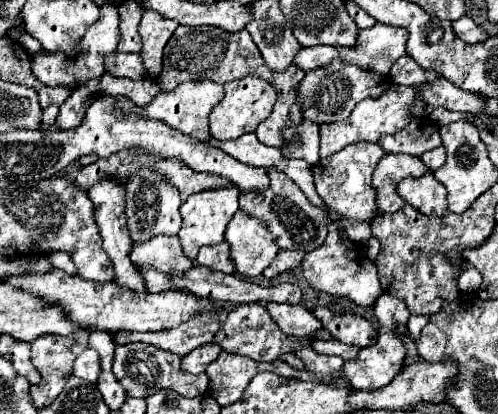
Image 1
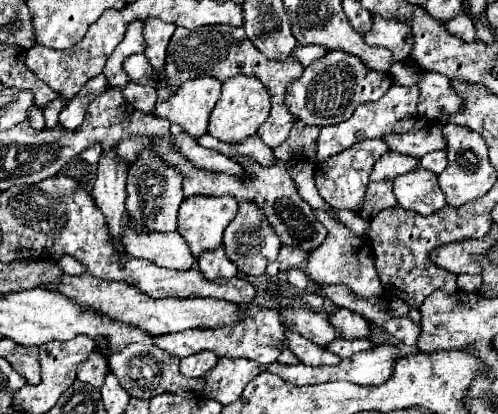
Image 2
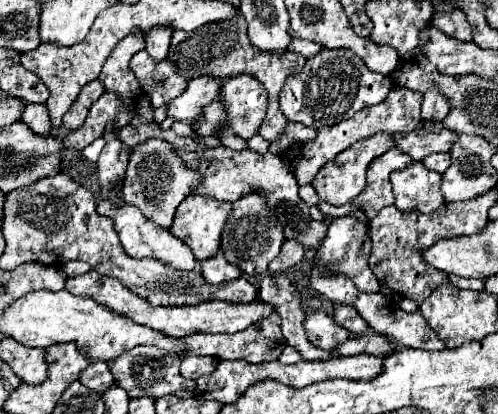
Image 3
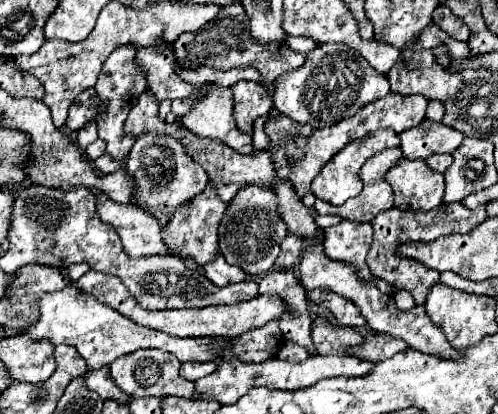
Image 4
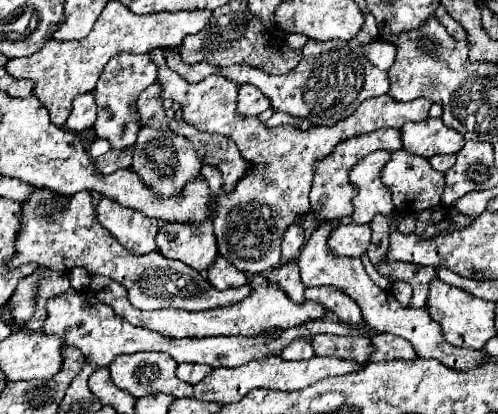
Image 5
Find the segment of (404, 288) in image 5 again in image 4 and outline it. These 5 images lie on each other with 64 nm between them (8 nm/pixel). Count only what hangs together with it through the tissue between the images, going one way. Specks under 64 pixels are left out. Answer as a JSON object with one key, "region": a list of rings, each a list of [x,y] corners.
{"region":[[[396,288],[396,290],[394,290],[394,300],[396,300],[396,306],[398,306],[400,310],[414,308],[414,298],[412,298],[410,292],[404,290],[404,288]]]}

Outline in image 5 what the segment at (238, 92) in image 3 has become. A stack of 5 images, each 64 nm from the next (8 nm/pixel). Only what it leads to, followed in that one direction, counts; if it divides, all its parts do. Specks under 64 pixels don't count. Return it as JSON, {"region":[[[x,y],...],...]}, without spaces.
{"region":[[[242,84],[240,86],[238,112],[242,112],[242,116],[258,116],[268,108],[270,108],[268,98],[258,88],[252,88],[252,84]]]}

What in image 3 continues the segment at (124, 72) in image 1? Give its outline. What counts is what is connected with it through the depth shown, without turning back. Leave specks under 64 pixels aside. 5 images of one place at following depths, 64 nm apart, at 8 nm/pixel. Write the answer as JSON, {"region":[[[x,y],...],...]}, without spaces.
{"region":[[[140,50],[132,58],[130,68],[140,80],[144,92],[152,96],[154,108],[168,104],[170,100],[180,96],[188,86],[188,80],[176,72],[176,68],[168,62],[168,58],[164,58],[162,62],[156,62],[150,58],[146,50]]]}

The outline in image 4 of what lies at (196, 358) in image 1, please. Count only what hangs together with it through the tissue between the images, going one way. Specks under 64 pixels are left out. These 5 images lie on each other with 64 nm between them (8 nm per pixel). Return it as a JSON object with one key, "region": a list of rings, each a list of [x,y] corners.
{"region":[[[186,362],[180,366],[180,376],[190,380],[190,382],[196,382],[198,378],[204,378],[208,374],[212,374],[212,370],[216,368],[216,364],[192,364],[192,362]]]}

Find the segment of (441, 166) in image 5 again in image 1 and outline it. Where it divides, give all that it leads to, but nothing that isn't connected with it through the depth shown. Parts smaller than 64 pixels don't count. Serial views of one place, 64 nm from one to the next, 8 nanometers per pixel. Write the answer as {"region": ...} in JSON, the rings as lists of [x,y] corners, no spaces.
{"region":[[[440,146],[440,148],[434,148],[434,150],[426,152],[420,160],[424,162],[424,166],[426,166],[426,168],[430,168],[430,170],[434,172],[436,168],[440,168],[440,166],[446,162],[446,150],[444,150],[442,146]]]}

